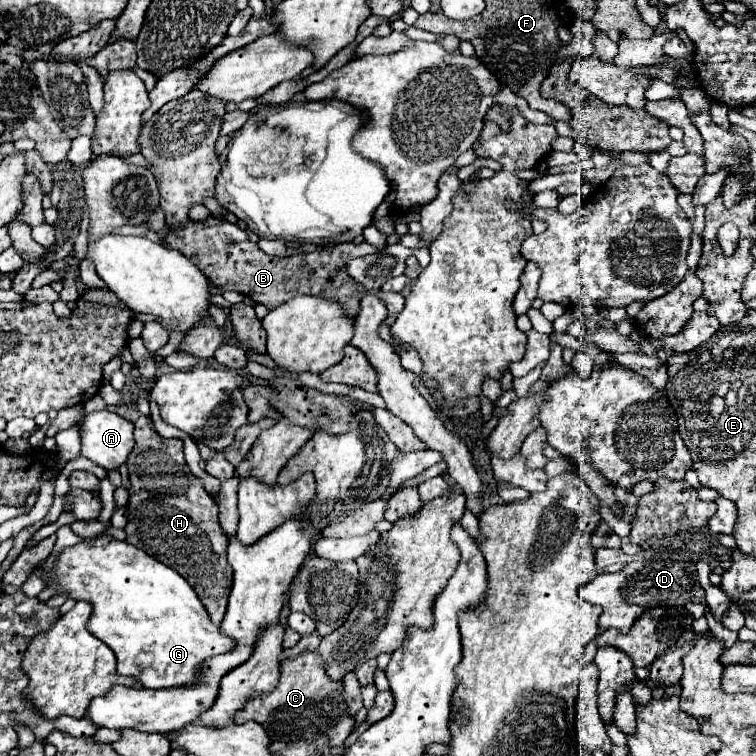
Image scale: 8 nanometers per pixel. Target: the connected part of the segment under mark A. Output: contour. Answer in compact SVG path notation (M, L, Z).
M107 409L103 411L95 411L85 415L83 419L83 435L81 435L81 453L83 457L95 461L97 465L101 465L105 471L117 471L129 457L129 451L133 449L133 423L129 423L127 419L123 419L117 413L111 413Z

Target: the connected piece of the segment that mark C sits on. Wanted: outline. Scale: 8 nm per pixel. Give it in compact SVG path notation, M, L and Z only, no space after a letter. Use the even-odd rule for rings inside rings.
M303 653L297 659L281 661L281 679L277 687L261 697L251 699L245 711L235 715L235 723L257 721L265 727L273 741L297 741L297 739L317 739L317 735L327 735L333 747L343 747L349 737L355 719L347 715L347 703L343 701L343 683L333 683L317 653Z

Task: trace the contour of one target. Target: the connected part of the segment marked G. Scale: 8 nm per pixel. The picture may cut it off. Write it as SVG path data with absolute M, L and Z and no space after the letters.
M107 533L63 549L45 583L55 589L55 595L63 593L93 605L89 631L113 649L117 667L125 667L125 675L137 675L133 667L141 667L143 687L189 685L197 679L201 661L233 649L233 641L211 623L195 591L179 573Z

